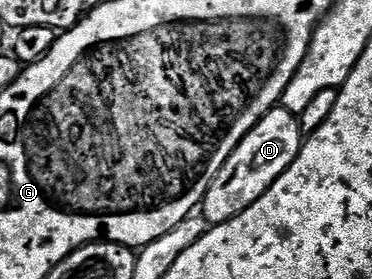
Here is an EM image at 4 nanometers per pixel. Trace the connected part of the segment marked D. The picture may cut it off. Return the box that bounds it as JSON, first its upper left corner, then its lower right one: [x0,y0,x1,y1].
[200,106,304,226]

